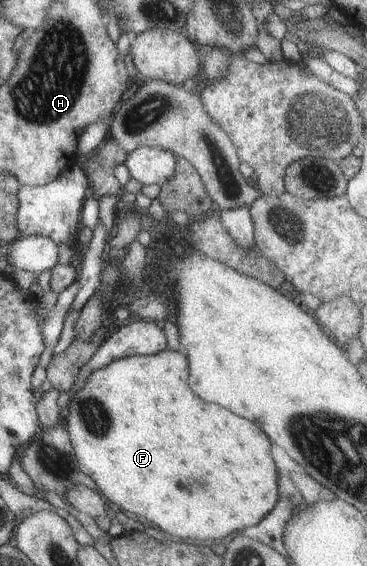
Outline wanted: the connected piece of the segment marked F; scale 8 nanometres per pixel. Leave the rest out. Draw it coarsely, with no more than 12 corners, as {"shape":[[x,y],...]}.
{"shape":[[165,349],[62,420],[121,511],[229,539],[279,497],[267,436]]}

